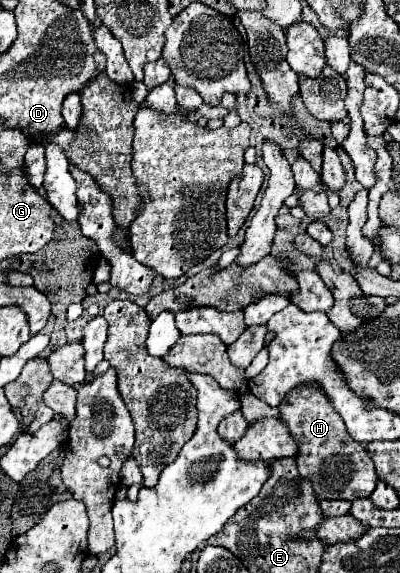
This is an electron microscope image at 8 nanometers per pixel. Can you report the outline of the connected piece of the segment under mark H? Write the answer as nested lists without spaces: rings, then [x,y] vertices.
[[[317,383],[297,385],[287,393],[279,405],[281,419],[293,431],[299,441],[297,467],[299,475],[309,479],[317,499],[347,499],[355,501],[359,497],[369,497],[377,485],[377,473],[373,459],[369,457],[363,443],[357,443],[345,429],[341,415],[333,409],[331,401]]]

